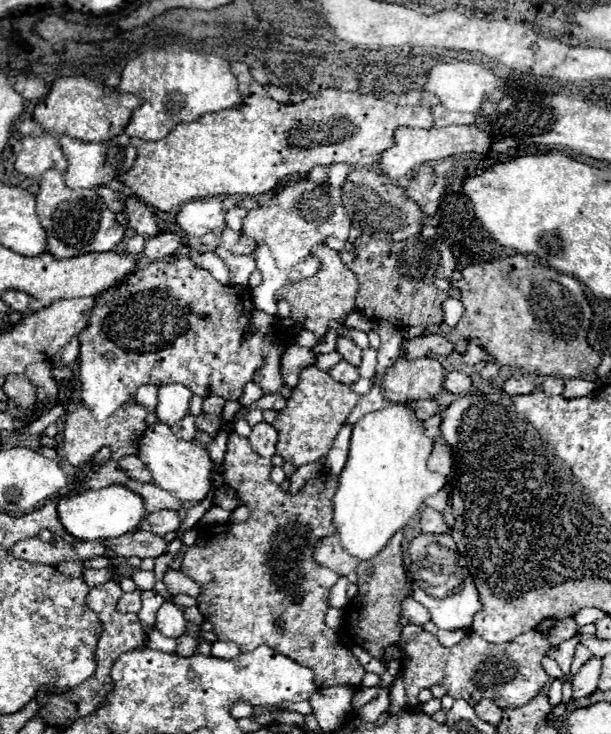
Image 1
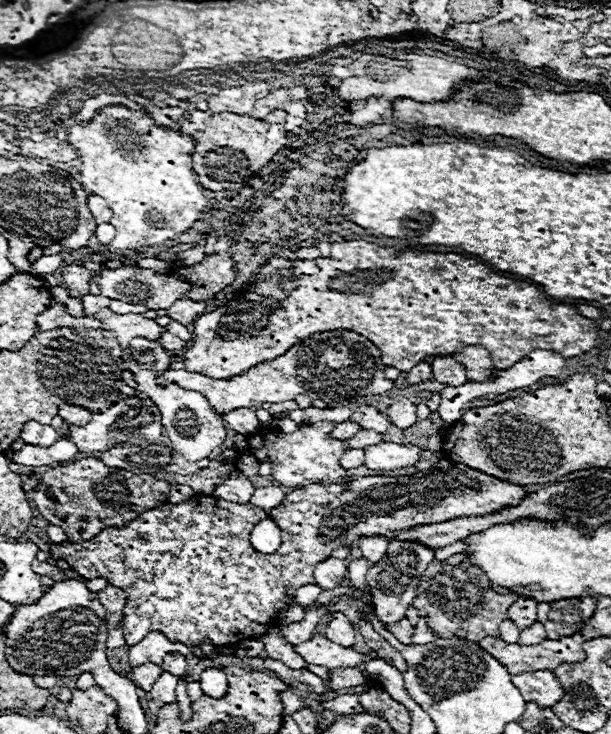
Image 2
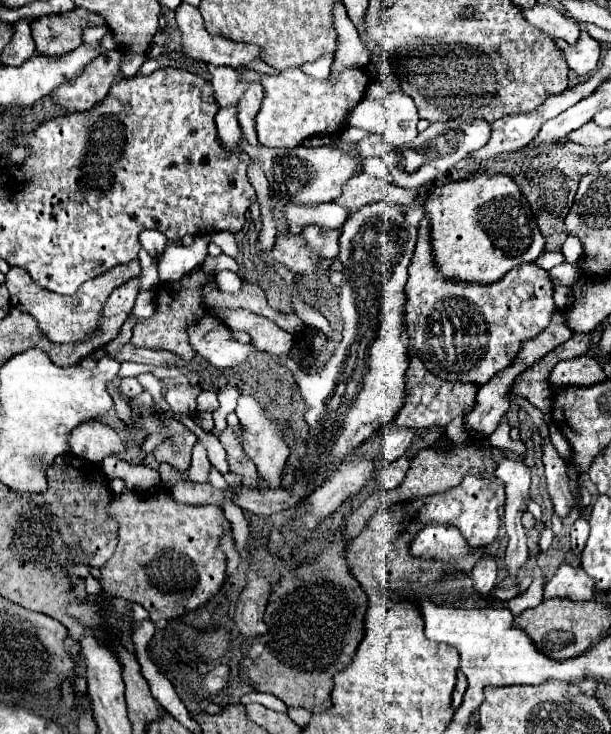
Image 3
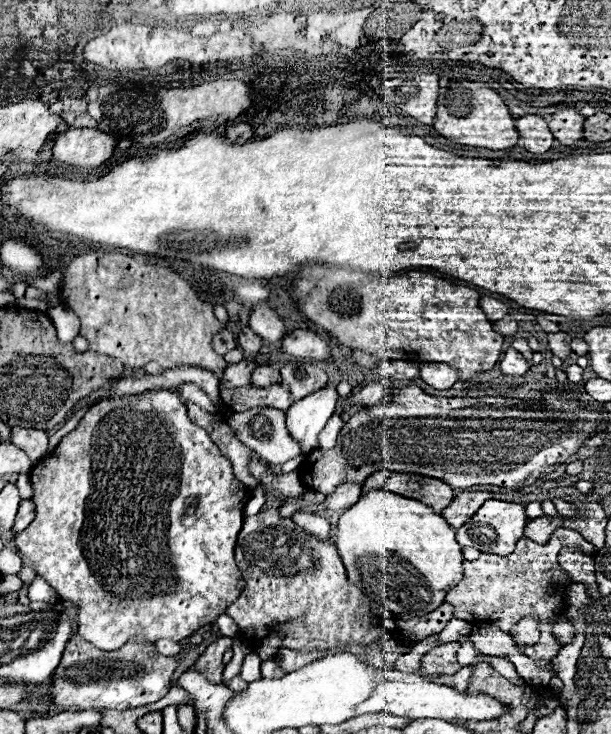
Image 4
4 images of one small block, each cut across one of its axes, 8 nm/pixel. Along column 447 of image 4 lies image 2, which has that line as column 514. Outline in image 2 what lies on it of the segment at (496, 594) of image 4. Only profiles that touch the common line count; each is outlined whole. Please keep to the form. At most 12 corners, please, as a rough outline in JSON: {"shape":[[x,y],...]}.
{"shape":[[464,554],[434,560],[412,606],[440,638],[478,642],[518,600]]}

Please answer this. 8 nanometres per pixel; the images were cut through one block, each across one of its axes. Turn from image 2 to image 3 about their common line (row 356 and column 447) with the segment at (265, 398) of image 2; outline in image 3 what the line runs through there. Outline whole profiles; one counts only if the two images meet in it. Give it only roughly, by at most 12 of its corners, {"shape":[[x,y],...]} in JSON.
{"shape":[[420,234],[406,332],[426,370],[482,386],[550,322],[552,280],[442,276]]}

